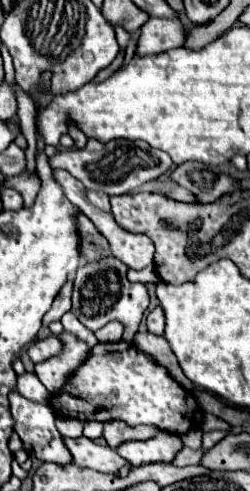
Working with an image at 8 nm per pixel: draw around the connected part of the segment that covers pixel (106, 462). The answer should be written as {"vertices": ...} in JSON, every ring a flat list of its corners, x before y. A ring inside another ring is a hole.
{"vertices":[[80,436,80,438,64,438,64,444,72,452,72,458,82,468,92,468,104,474,118,474,124,466,134,468,128,460,118,456,110,446,100,446,94,440]]}

